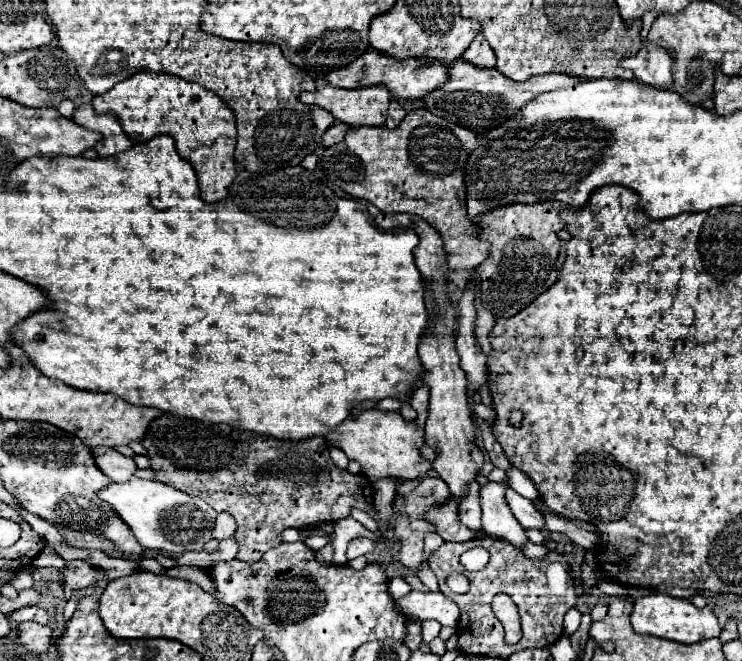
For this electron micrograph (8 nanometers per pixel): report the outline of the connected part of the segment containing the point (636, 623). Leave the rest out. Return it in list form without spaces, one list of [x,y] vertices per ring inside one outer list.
[[[657,592],[635,601],[635,607],[631,613],[631,625],[633,625],[635,633],[671,639],[677,643],[697,643],[697,641],[703,641],[709,637],[719,637],[721,627],[717,623],[715,613],[709,607],[697,609],[689,599],[677,599],[677,597],[669,596],[671,595]]]

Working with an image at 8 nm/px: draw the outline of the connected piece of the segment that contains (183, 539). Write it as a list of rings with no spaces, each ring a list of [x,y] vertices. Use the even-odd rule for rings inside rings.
[[[131,479],[127,483],[111,483],[101,491],[101,499],[107,501],[119,517],[131,527],[133,535],[145,549],[167,551],[167,553],[187,553],[203,551],[205,543],[213,537],[213,523],[217,511],[199,497],[191,497],[175,487],[159,481]]]

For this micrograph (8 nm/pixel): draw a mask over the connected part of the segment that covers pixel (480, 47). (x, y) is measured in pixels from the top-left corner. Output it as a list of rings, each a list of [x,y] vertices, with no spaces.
[[[479,33],[471,45],[465,49],[463,59],[469,63],[475,63],[479,67],[495,67],[495,51],[491,49],[489,41],[483,37],[483,33]]]

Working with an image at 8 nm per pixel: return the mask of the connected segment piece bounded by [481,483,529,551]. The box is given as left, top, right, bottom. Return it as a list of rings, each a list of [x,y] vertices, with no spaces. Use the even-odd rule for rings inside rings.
[[[487,483],[481,487],[481,509],[483,509],[483,531],[497,539],[511,543],[523,551],[529,543],[525,529],[513,517],[505,501],[505,487],[501,483]]]

